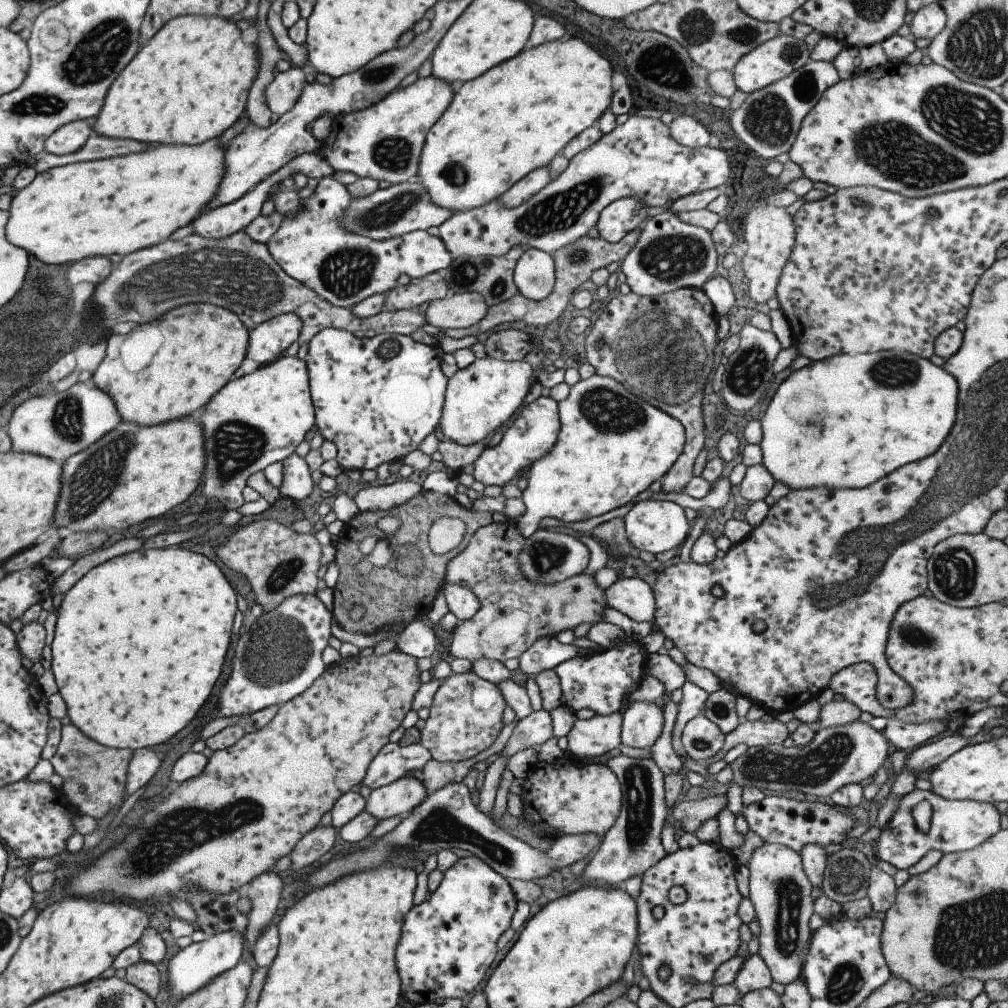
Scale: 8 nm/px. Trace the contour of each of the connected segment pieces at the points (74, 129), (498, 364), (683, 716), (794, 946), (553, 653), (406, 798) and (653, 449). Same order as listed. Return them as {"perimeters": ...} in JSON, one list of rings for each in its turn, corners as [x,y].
{"perimeters":[[[[74,121],[55,130],[43,144],[44,151],[53,155],[69,155],[79,151],[91,130],[84,121]]],[[[488,357],[475,359],[466,368],[458,369],[446,381],[442,414],[438,423],[441,434],[457,445],[468,446],[479,443],[487,434],[499,430],[500,426],[503,426],[519,410],[534,382],[533,367],[525,359],[521,361],[501,361]]],[[[686,679],[680,690],[682,698],[676,706],[676,720],[672,729],[672,748],[678,756],[687,757],[681,747],[680,735],[685,724],[689,722],[691,718],[694,718],[701,709],[703,709],[704,702],[708,698],[708,694]]],[[[763,842],[753,850],[746,865],[749,869],[748,900],[759,925],[757,955],[767,966],[772,981],[784,986],[800,978],[804,956],[808,951],[808,920],[813,913],[812,885],[803,873],[800,854],[788,847]]],[[[542,637],[535,640],[523,655],[518,657],[519,670],[528,677],[548,669],[553,669],[565,660],[577,657],[578,655],[591,655],[595,652],[589,649],[577,648],[573,645],[563,645],[557,642],[554,637]]],[[[405,776],[392,784],[371,789],[364,800],[364,812],[377,821],[393,816],[403,818],[426,796],[427,792],[419,780]]],[[[597,374],[589,376],[587,379],[580,379],[576,384],[569,387],[569,395],[565,400],[557,402],[558,422],[560,423],[559,431],[556,437],[556,442],[551,446],[551,449],[539,459],[536,459],[528,468],[525,473],[527,486],[521,492],[520,500],[524,505],[524,514],[517,516],[512,521],[515,524],[516,530],[524,539],[529,538],[535,530],[537,530],[538,522],[542,518],[555,518],[565,524],[573,522],[584,521],[589,518],[601,516],[611,510],[615,510],[631,502],[639,493],[647,490],[649,485],[656,480],[659,481],[675,463],[679,457],[682,447],[684,446],[684,429],[683,426],[675,418],[670,418],[666,413],[663,413],[652,405],[645,403],[642,399],[634,396],[631,392],[627,391],[621,383],[617,383],[610,377],[603,377]]]]}

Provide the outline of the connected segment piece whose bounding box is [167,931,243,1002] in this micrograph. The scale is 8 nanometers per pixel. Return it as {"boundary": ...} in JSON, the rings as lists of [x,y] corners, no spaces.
{"boundary":[[[228,931],[212,935],[203,942],[192,943],[179,950],[169,960],[167,966],[167,981],[171,989],[171,997],[175,997],[176,1001],[179,1002],[209,985],[218,975],[234,968],[241,961],[242,939],[238,933]]]}

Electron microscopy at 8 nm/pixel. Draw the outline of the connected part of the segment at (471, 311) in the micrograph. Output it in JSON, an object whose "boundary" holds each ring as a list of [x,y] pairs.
{"boundary":[[[454,293],[429,303],[424,322],[439,331],[465,329],[485,317],[487,306],[478,293]]]}

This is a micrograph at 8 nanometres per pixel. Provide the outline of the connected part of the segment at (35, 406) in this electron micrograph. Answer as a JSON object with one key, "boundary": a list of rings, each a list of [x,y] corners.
{"boundary":[[[90,380],[77,382],[67,391],[53,393],[49,400],[45,396],[29,398],[21,406],[13,410],[13,416],[5,429],[10,441],[10,450],[15,453],[32,453],[57,463],[62,463],[68,457],[77,454],[79,450],[85,450],[89,444],[105,436],[107,432],[115,429],[120,422],[119,414],[116,412],[113,402],[101,390],[95,389]]]}

